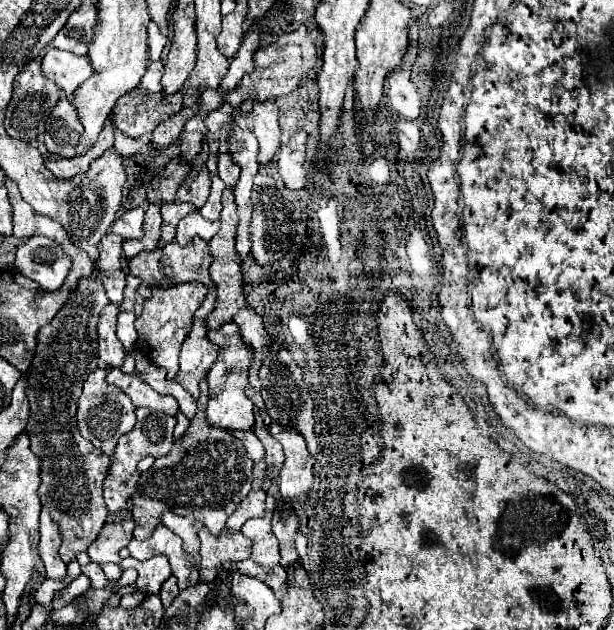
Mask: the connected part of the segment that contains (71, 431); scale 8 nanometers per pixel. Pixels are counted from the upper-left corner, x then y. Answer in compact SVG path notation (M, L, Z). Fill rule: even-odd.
M100 278L80 280L66 306L40 330L40 344L32 362L34 370L28 374L30 420L26 434L30 436L32 452L42 460L40 494L54 494L52 516L60 524L60 558L66 564L76 560L78 552L88 550L108 516L102 498L102 482L110 468L110 458L80 436L74 420L74 406L82 394L82 384L86 376L98 368L96 322L108 302Z

